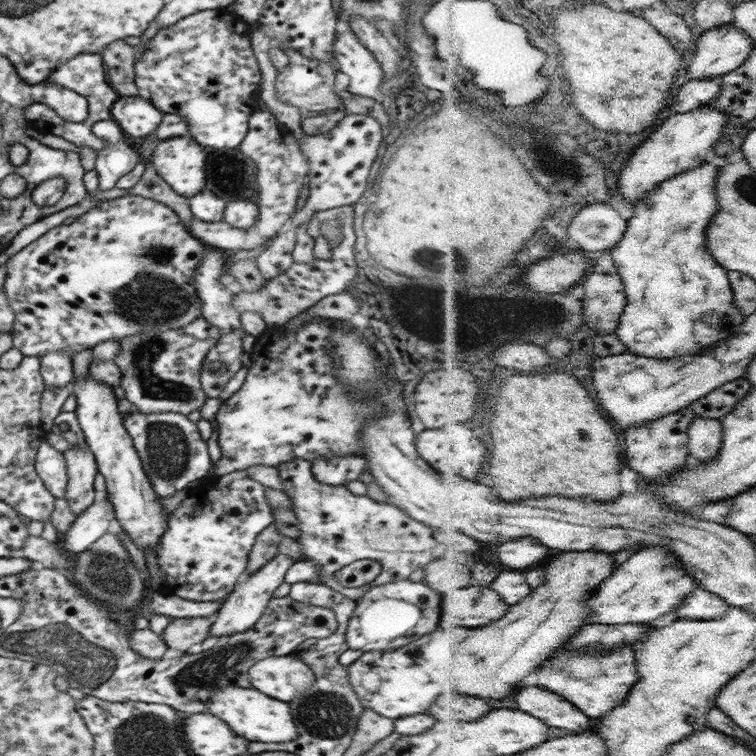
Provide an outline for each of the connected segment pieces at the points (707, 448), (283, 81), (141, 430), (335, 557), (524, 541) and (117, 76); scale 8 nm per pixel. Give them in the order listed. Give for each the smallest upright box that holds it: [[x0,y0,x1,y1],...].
[[690,417,725,463],[276,54,343,112],[123,410,213,499],[274,458,483,602],[500,538,550,568],[100,41,142,96]]

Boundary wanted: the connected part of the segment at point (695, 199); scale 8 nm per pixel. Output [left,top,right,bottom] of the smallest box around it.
[612,162,747,359]

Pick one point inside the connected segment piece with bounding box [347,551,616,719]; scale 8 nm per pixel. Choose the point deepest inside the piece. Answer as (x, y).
(489, 662)

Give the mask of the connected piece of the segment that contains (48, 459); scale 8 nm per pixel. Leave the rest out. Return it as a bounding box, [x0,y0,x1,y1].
[35,441,68,499]

